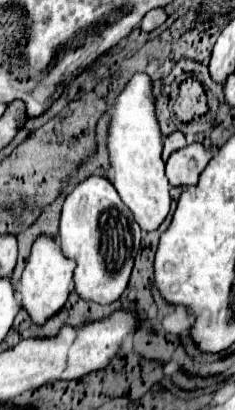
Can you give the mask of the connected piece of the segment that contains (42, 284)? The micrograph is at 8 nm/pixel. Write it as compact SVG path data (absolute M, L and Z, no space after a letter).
M38 237L30 259L26 263L26 269L20 279L18 295L22 299L22 309L26 309L30 321L34 325L44 325L50 317L54 317L66 303L70 291L72 291L72 271L74 271L74 261L66 259L58 247L58 241L52 237Z

